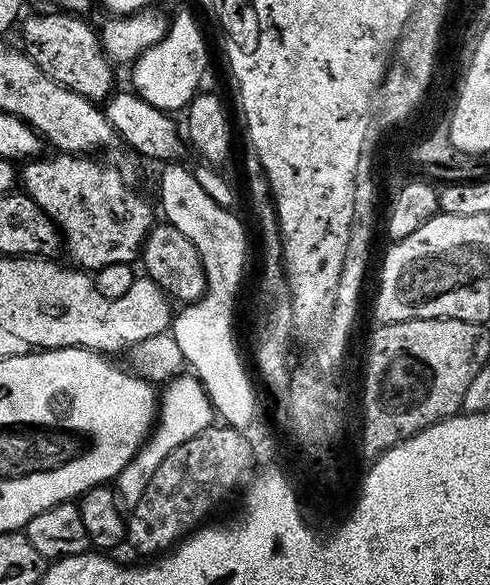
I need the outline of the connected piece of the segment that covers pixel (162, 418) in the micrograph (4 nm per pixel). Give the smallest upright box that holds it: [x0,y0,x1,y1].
[116,373,216,509]

